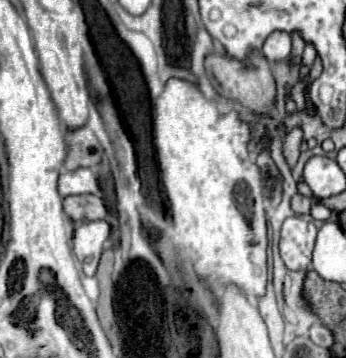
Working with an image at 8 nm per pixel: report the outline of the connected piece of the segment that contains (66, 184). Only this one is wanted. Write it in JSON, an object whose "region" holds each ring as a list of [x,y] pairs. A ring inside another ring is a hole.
{"region":[[[78,168],[72,172],[62,172],[58,178],[58,192],[62,196],[72,196],[72,194],[102,196],[100,186],[98,186],[98,174],[90,168]]]}

